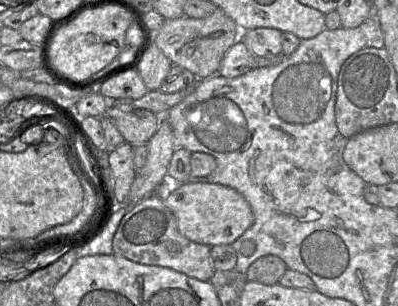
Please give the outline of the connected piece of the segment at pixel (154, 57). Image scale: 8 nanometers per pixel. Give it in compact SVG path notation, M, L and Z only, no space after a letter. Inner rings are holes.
M153 39L140 59L138 72L149 91L159 90L171 67L171 61L157 47Z

